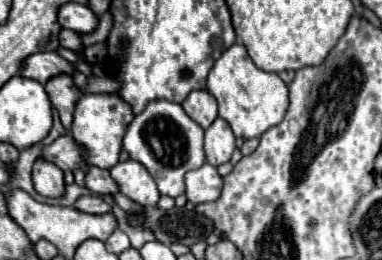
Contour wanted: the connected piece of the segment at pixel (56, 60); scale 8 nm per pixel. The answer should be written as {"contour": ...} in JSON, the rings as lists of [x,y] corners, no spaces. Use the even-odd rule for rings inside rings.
{"contour":[[[40,52],[40,54],[32,54],[26,60],[22,76],[46,84],[52,76],[60,76],[60,74],[74,76],[74,72],[76,72],[74,64],[70,64],[58,52]]]}

